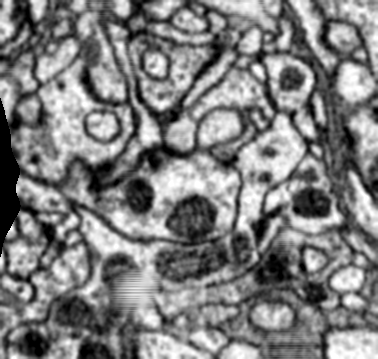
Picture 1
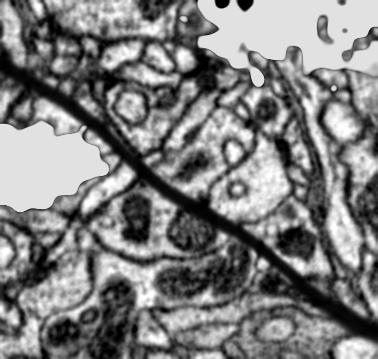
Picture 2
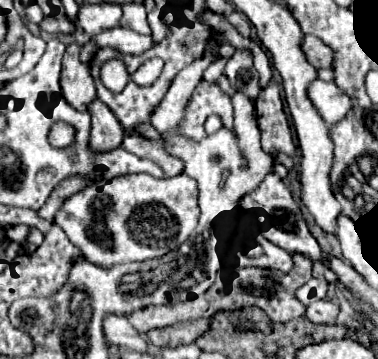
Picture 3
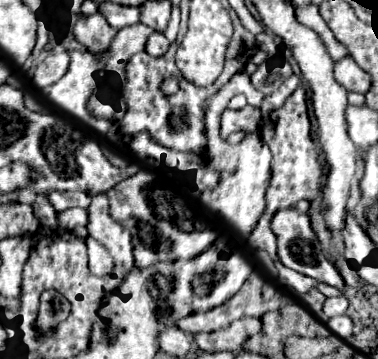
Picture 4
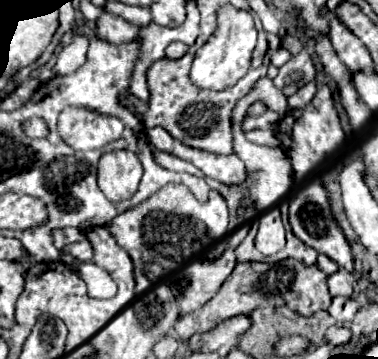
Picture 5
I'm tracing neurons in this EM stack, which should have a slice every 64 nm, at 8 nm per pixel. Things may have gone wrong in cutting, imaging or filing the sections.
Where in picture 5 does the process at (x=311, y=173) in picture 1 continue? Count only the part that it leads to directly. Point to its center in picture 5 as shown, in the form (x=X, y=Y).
(x=309, y=214)

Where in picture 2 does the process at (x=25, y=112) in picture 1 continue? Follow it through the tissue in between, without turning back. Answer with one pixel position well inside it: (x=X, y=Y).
(x=24, y=111)

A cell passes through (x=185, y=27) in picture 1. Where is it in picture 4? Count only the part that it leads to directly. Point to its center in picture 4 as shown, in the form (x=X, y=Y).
(x=156, y=15)

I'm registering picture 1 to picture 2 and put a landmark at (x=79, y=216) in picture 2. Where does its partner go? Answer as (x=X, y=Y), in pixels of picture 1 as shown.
(x=84, y=200)

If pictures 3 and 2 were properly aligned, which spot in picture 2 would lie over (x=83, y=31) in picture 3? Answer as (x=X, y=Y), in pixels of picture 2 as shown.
(x=101, y=65)

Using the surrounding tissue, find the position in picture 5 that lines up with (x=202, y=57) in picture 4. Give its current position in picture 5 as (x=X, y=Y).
(x=222, y=61)

